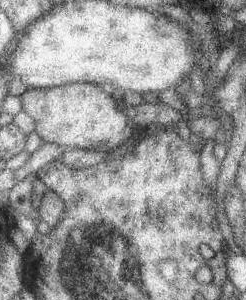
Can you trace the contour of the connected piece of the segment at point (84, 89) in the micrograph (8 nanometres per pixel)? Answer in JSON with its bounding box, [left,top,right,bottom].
[20,82,134,151]

